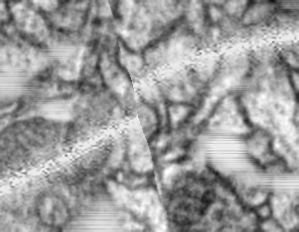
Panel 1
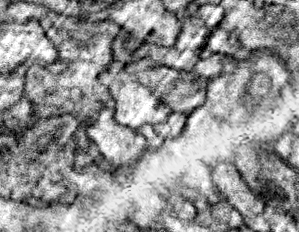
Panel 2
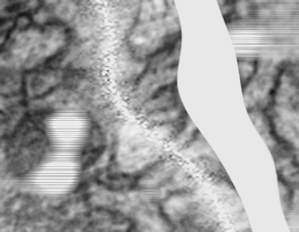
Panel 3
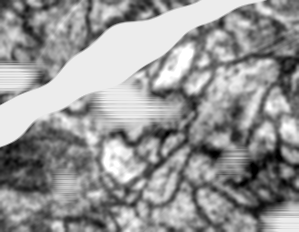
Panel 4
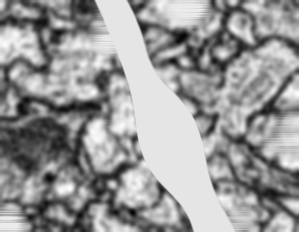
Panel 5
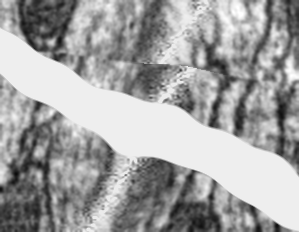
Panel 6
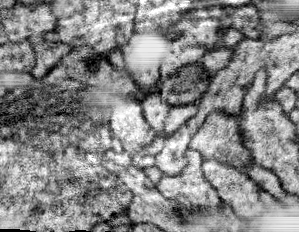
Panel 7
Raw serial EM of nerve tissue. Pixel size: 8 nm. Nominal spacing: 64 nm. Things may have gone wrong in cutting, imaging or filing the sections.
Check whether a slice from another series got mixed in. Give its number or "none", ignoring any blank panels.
6

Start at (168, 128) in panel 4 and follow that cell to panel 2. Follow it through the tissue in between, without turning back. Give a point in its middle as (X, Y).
(170, 85)

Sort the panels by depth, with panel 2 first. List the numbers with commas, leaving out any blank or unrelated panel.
2, 5, 4, 7, 3, 1

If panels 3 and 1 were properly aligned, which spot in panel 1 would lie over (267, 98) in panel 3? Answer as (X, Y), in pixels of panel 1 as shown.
(243, 84)

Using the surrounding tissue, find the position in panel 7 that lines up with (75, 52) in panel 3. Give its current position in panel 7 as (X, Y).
(70, 25)

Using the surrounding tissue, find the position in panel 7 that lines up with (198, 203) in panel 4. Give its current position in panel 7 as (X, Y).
(208, 179)

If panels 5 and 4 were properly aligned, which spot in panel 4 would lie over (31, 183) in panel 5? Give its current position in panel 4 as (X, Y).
(49, 195)

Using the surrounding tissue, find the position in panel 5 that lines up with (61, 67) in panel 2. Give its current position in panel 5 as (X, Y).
(48, 75)

